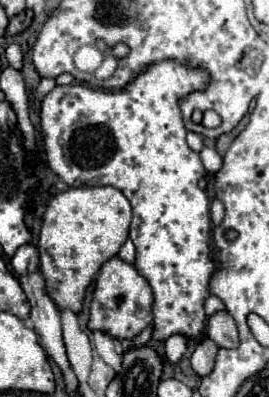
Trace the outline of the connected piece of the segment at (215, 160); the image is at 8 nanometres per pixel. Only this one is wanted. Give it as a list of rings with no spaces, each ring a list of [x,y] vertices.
[[[204,146],[200,152],[200,158],[202,158],[206,172],[210,172],[210,174],[214,174],[214,172],[218,172],[218,168],[222,168],[222,156],[214,148]]]

